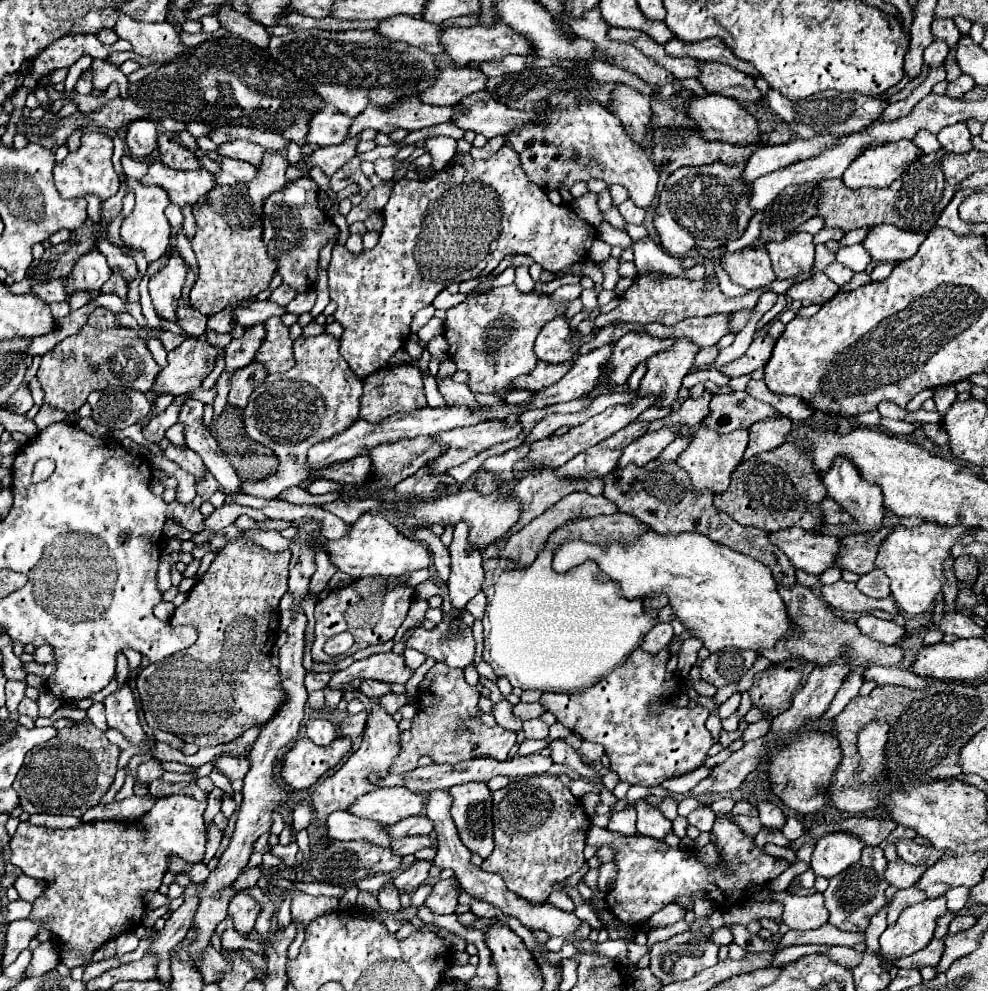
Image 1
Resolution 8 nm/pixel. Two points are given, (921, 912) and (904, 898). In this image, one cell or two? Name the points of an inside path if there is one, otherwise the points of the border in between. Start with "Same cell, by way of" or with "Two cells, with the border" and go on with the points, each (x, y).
Two cells, with the border (888, 925), (894, 925), (894, 923), (896, 923), (896, 921), (898, 920), (898, 917), (908, 907), (911, 907), (916, 903), (925, 901), (927, 898)

